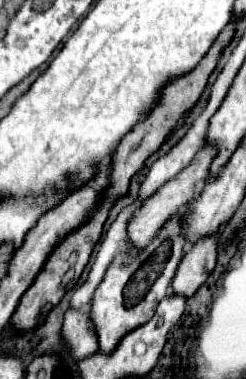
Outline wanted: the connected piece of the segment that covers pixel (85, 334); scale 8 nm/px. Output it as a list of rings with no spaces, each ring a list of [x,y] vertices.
[[[68,309],[64,315],[62,335],[72,347],[72,355],[80,361],[92,351],[96,351],[96,335],[92,335],[92,327],[88,327],[88,313],[86,311],[72,311]]]

